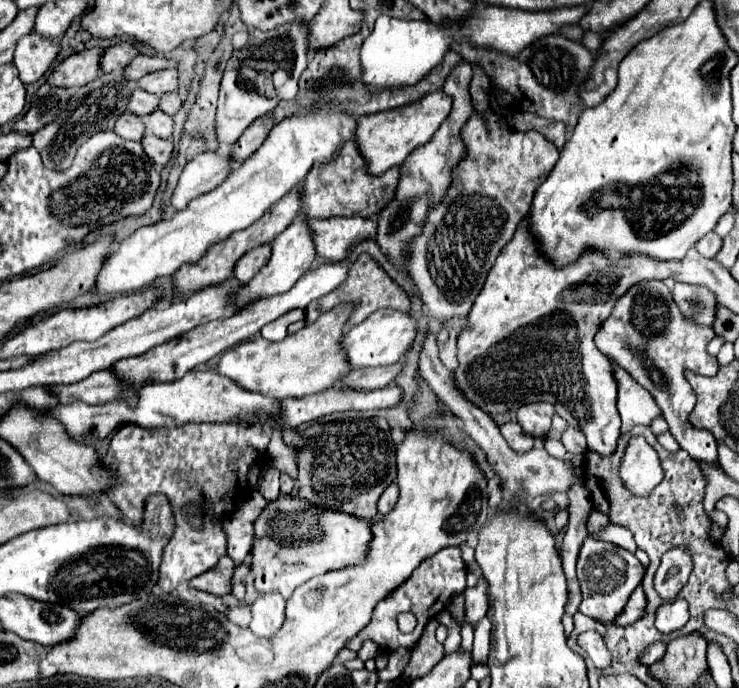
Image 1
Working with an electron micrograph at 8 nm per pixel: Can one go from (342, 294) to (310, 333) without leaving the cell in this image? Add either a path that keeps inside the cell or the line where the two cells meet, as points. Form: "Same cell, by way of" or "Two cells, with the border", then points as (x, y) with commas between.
Two cells, with the border (306, 323), (312, 324), (315, 320), (319, 319), (319, 316), (332, 310), (339, 304), (353, 303), (356, 304), (356, 308), (349, 318), (347, 328)

